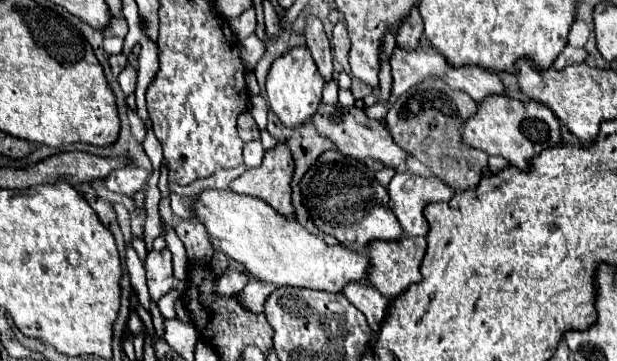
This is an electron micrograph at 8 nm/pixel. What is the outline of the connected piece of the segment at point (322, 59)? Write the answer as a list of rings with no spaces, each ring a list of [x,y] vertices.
[[[310,17],[306,21],[306,45],[312,51],[312,57],[316,61],[318,73],[324,77],[324,81],[332,81],[332,51],[330,41],[324,35],[324,27],[320,19]]]

